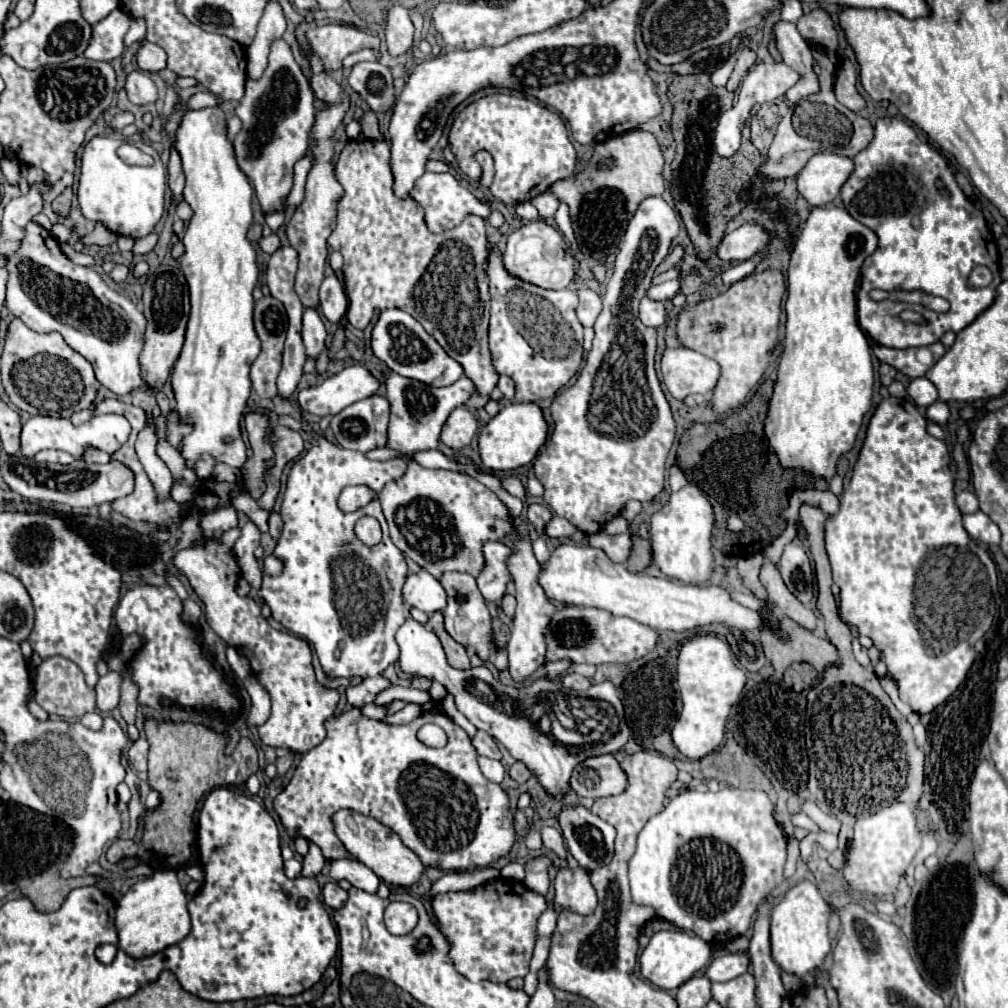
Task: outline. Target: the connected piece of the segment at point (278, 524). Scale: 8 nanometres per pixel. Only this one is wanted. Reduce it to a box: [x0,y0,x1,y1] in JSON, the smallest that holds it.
[268,511,284,541]

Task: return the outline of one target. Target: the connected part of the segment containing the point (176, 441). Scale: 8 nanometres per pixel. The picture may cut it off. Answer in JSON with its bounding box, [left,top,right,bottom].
[168,407,192,451]

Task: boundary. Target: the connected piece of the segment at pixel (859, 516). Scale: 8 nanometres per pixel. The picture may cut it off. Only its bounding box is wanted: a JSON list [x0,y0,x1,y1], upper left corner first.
[826,397,996,715]

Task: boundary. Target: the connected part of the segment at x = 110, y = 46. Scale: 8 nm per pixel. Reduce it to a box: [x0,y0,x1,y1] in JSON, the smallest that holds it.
[84,9,132,61]

